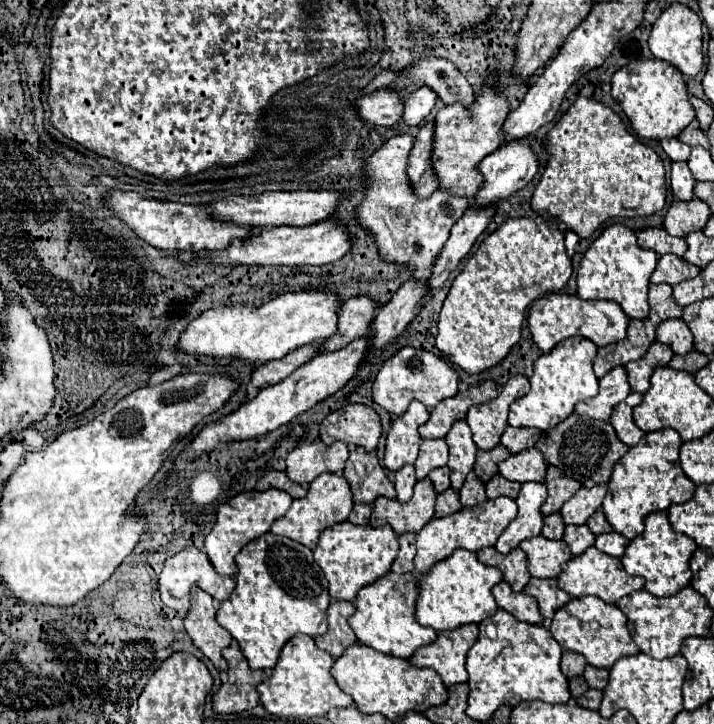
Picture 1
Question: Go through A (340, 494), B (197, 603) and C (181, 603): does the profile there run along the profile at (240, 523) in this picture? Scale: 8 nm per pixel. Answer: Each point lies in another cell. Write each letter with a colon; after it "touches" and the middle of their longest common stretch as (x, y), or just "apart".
A: touches (281, 515)
B: apart
C: touches (214, 565)

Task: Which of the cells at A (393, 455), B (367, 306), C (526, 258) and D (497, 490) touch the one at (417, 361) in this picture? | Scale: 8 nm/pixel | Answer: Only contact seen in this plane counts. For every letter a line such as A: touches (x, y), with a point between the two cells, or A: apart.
A: touches (408, 406)
B: apart
C: touches (444, 359)
D: apart

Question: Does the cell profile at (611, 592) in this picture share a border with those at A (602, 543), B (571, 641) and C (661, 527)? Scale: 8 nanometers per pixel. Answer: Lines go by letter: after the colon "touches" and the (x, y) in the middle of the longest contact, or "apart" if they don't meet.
A: touches (605, 553)
B: touches (597, 596)
C: touches (631, 574)

